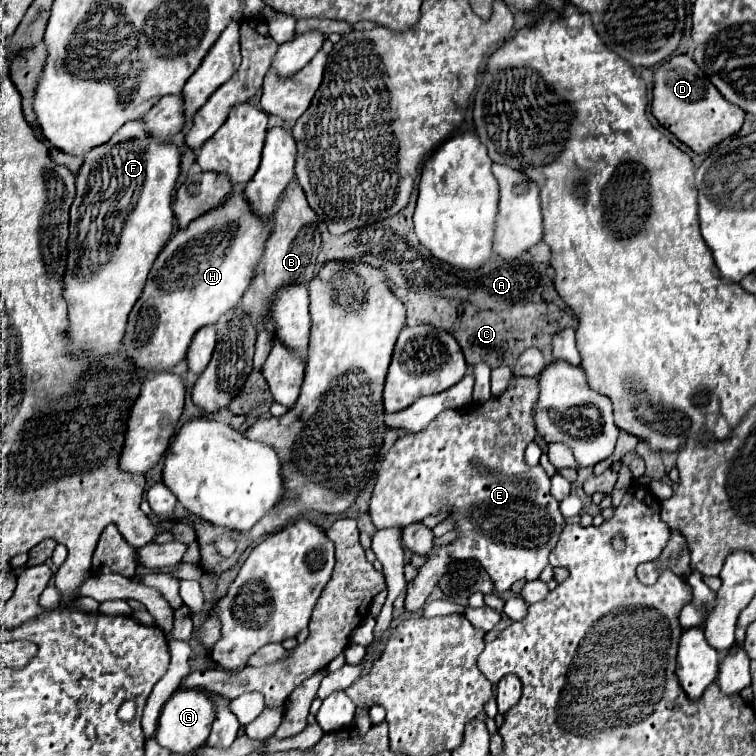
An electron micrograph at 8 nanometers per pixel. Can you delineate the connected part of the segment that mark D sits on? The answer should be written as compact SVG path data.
M675 54L655 70L651 112L663 128L697 154L705 154L725 138L737 134L745 120L745 112L729 104L687 54Z

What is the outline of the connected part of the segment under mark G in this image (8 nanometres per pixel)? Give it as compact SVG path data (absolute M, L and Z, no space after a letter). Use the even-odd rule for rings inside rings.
M179 688L163 706L161 716L159 716L159 726L155 732L155 740L171 750L173 754L189 754L195 748L203 746L209 732L211 724L215 720L215 702L213 698L199 688Z

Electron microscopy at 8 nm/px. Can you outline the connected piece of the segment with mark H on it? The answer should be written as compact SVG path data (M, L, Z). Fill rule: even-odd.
M233 190L217 208L195 218L187 228L177 230L157 256L143 294L129 314L125 356L145 370L167 370L181 362L197 330L215 326L223 314L237 308L257 272L273 224L273 214L257 214L243 190Z

